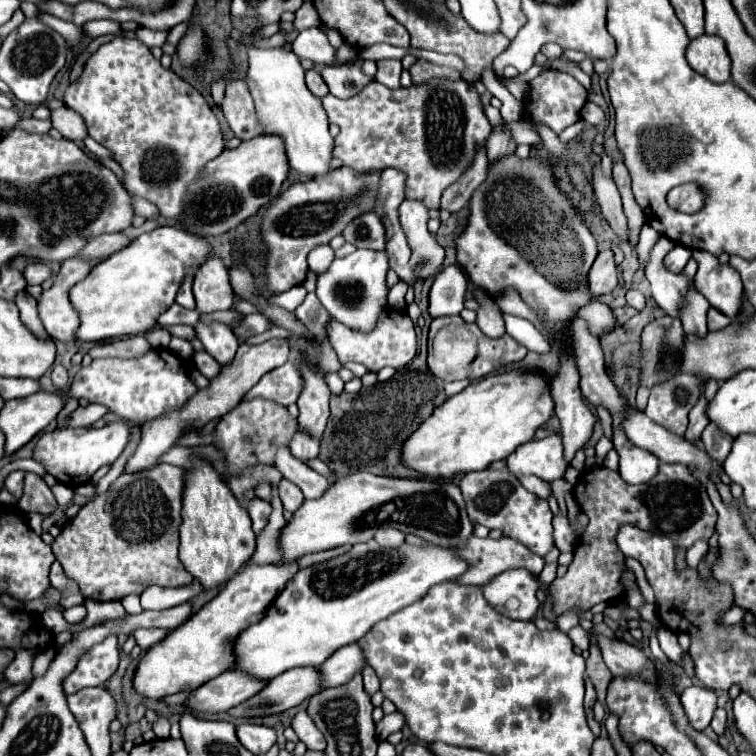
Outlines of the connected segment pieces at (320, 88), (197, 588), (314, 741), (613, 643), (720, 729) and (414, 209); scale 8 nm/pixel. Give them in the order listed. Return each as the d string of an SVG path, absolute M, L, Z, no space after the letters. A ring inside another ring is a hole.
M309 70L309 72L305 74L305 80L307 80L307 88L309 88L311 94L315 94L317 98L323 98L323 96L329 94L329 88L327 88L327 84L323 82L323 78L319 76L319 72Z
M193 580L191 586L183 586L183 588L149 586L141 594L141 608L143 610L165 610L165 608L179 606L179 604L191 600L199 592L203 592L203 588L201 588L201 584L197 580Z
M301 710L295 714L291 728L295 730L295 734L299 736L299 740L309 748L309 750L325 750L325 738L323 734L315 728L313 720Z
M601 634L597 636L597 644L599 644L603 660L605 660L605 664L613 676L643 674L651 682L655 682L655 666L645 656L645 652L641 648L631 646L623 640L617 640L617 638L601 636Z
M717 708L715 716L713 716L713 722L711 722L711 728L713 728L713 732L719 734L719 736L725 734L725 730L727 730L727 714L725 714L723 708Z
M405 200L399 208L399 218L413 248L411 266L415 268L415 272L419 272L419 278L429 278L437 274L445 258L445 250L427 230L429 220L427 206L421 200Z

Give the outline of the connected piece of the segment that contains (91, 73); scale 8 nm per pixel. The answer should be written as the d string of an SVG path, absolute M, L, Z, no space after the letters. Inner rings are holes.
M115 38L99 46L99 50L87 60L81 78L71 82L65 90L63 100L69 108L83 116L89 136L111 150L115 162L123 168L123 184L127 192L153 202L167 220L181 218L187 188L201 178L205 164L225 150L219 120L205 98L173 70L163 68L139 40Z

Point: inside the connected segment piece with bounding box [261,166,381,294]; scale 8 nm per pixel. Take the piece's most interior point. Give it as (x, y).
(310, 213)

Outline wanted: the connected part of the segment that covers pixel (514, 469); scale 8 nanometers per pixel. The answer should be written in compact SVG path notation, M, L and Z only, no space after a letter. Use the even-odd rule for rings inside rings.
M559 434L547 436L543 440L533 440L519 446L511 456L505 458L507 470L513 476L537 476L545 482L563 478L567 462L563 460L563 444Z

